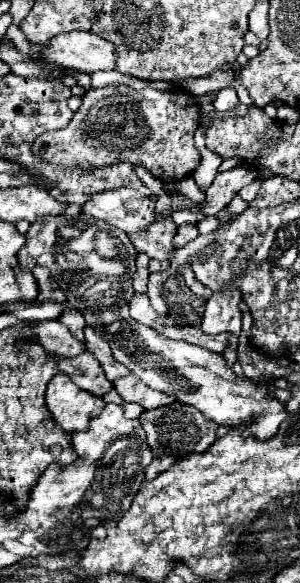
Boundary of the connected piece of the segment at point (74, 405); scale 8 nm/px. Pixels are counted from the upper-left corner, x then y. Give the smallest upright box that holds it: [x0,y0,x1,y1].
[45,373,105,435]

